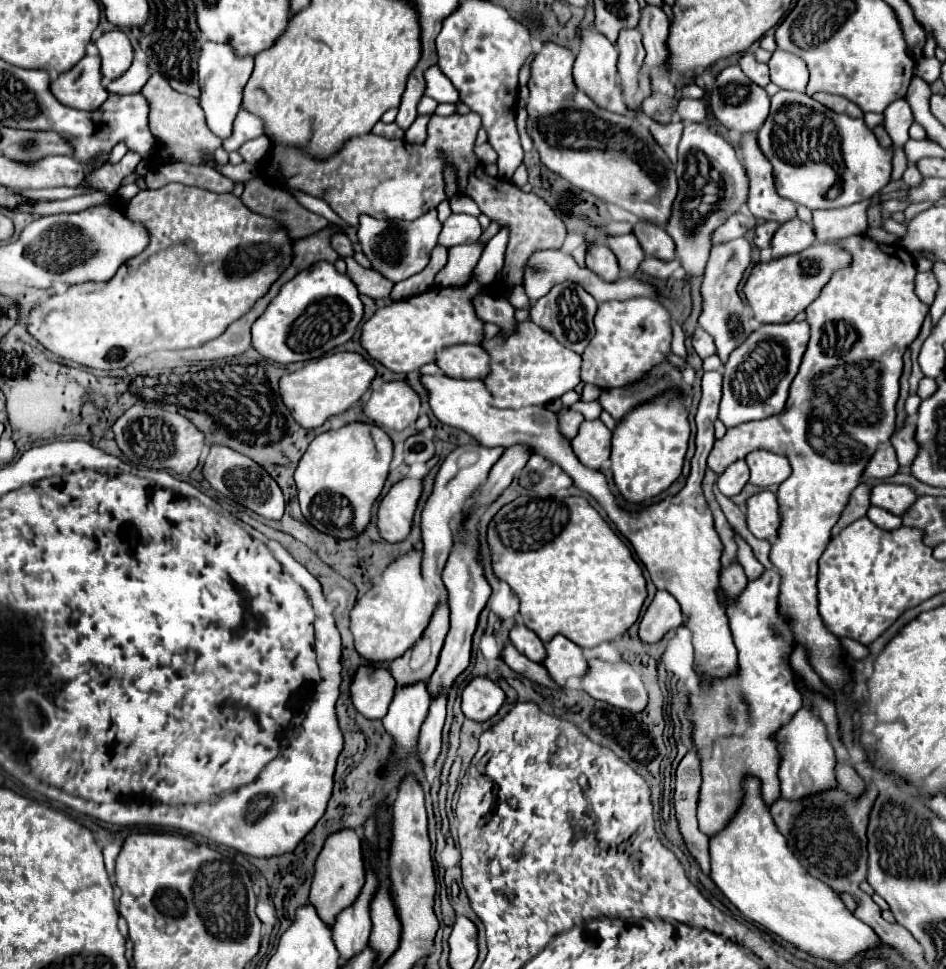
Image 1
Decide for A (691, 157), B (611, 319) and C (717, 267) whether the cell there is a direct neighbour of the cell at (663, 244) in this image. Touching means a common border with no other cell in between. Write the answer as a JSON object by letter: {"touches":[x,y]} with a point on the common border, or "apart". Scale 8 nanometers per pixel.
{"A":{"touches":[671,239]},"B":"apart","C":"apart"}

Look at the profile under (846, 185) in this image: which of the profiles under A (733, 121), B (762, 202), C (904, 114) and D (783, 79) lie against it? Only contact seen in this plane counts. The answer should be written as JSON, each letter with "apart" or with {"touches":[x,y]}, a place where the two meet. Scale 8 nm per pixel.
{"A":{"touches":[766,117]},"B":{"touches":[772,173]},"C":{"touches":[892,160]},"D":{"touches":[793,90]}}

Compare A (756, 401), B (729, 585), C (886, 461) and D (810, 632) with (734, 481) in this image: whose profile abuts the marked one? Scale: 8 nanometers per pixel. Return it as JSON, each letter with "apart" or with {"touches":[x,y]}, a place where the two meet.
{"A":"apart","B":"apart","C":"apart","D":{"touches":[731,464]}}

